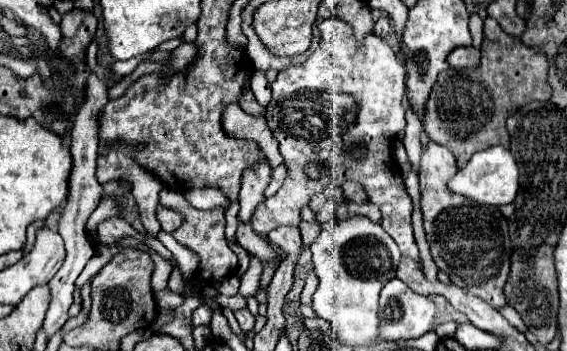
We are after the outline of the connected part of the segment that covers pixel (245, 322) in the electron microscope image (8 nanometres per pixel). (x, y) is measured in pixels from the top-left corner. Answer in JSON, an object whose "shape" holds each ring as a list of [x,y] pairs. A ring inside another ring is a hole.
{"shape":[[[239,309],[239,311],[235,311],[235,319],[239,321],[239,327],[241,327],[243,333],[253,331],[253,327],[255,327],[255,317],[253,317],[247,309]]]}

